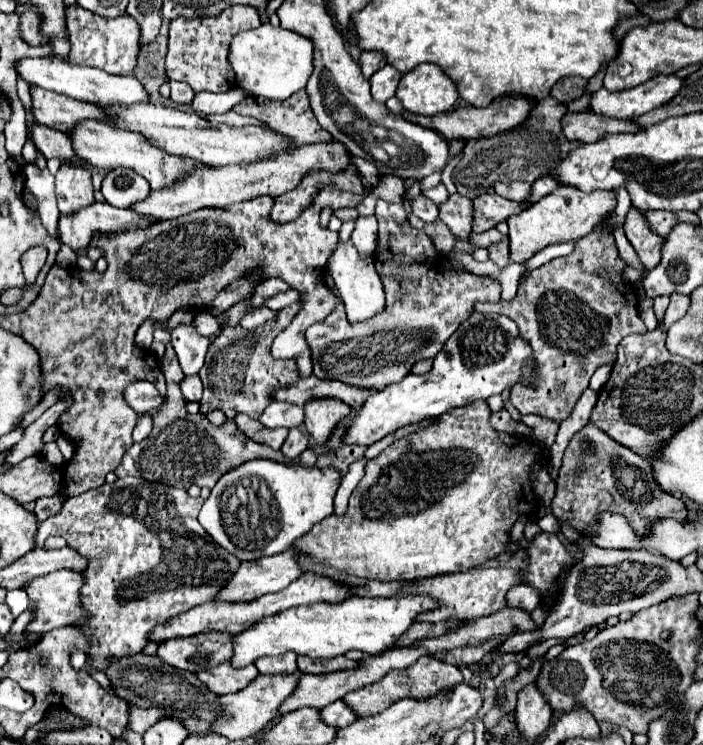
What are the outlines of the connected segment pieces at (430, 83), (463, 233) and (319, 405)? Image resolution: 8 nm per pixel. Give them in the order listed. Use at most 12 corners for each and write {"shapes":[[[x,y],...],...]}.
{"shapes":[[[438,66],[402,76],[396,96],[408,112],[434,116],[458,88]],[[450,194],[438,204],[440,220],[456,238],[452,252],[472,254],[472,200]],[[338,398],[304,404],[306,430],[324,444],[336,422],[350,414]]]}

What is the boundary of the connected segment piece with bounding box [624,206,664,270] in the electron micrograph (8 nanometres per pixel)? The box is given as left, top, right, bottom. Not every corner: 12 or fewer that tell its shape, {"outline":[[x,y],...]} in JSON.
{"outline":[[630,206],[624,222],[628,242],[642,266],[660,264],[664,238],[648,230],[642,210]]}

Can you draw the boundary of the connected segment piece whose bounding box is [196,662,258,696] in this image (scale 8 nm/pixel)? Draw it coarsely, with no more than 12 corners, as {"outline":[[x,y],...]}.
{"outline":[[224,662],[198,672],[208,690],[238,692],[258,676],[254,664],[234,670]]}

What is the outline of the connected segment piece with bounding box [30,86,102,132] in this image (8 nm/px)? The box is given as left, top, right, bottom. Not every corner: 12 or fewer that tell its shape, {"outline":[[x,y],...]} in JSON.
{"outline":[[30,86],[34,120],[60,132],[102,110]]}

